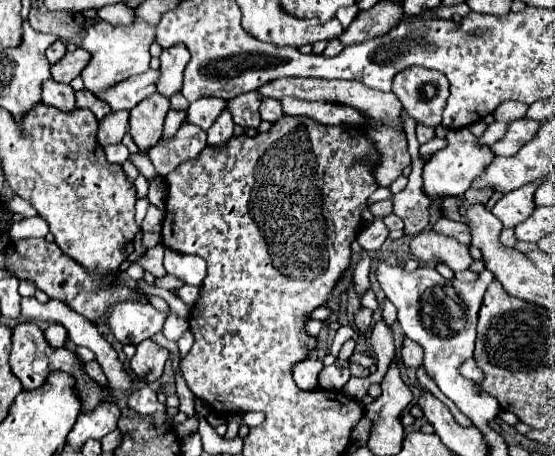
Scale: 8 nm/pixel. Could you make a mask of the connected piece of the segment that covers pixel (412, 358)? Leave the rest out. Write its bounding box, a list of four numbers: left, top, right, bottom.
[402,337,424,367]

